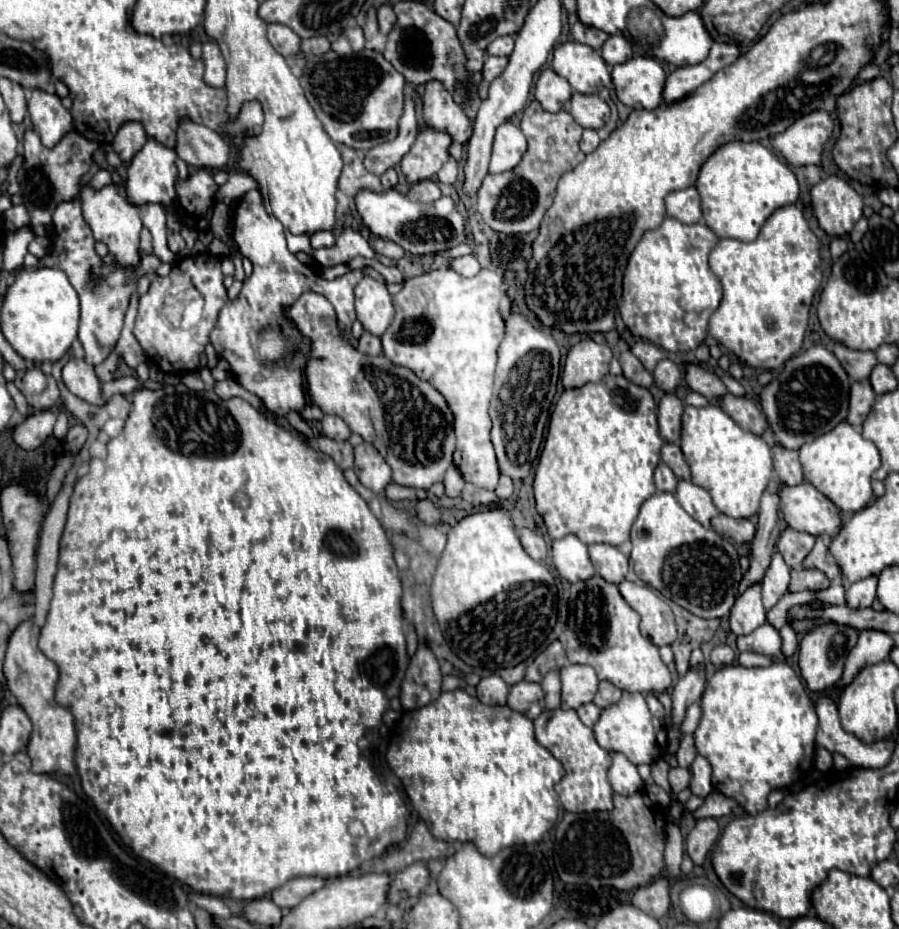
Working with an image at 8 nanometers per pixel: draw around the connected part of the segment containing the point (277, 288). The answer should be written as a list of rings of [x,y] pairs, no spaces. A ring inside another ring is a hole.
[[[257,189],[249,191],[233,211],[233,239],[237,243],[239,253],[243,257],[249,257],[249,261],[253,263],[253,273],[243,283],[241,293],[221,309],[219,321],[215,329],[211,331],[211,345],[215,347],[215,351],[219,351],[223,359],[229,361],[233,379],[239,385],[243,385],[247,391],[259,395],[269,411],[283,417],[289,411],[299,413],[311,401],[307,395],[307,379],[303,377],[303,369],[287,369],[283,365],[271,365],[271,369],[267,369],[265,365],[259,365],[255,349],[249,343],[249,331],[251,329],[259,331],[263,327],[269,327],[271,323],[281,323],[281,329],[283,329],[283,323],[289,323],[285,309],[291,307],[305,291],[315,291],[315,293],[325,295],[329,303],[335,307],[339,327],[343,331],[351,329],[355,321],[353,287],[363,277],[363,269],[349,271],[329,281],[317,275],[311,267],[303,265],[287,249],[285,229],[273,215],[267,213],[263,205],[263,197]]]

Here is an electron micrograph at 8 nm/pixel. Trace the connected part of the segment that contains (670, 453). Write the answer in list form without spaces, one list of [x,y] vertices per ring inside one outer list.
[[[663,443],[663,447],[661,447],[661,459],[671,467],[671,471],[673,471],[677,477],[691,479],[691,475],[689,475],[689,465],[685,463],[683,453],[681,453],[681,447],[679,447],[677,443]]]

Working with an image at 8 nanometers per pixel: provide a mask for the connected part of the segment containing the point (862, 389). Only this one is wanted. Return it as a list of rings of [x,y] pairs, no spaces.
[[[853,381],[851,395],[849,395],[847,423],[853,427],[861,427],[867,413],[871,411],[873,403],[875,403],[875,393],[871,389],[871,383],[869,381]]]

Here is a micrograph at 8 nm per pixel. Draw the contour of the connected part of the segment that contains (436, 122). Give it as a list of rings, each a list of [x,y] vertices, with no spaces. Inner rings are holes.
[[[427,83],[423,95],[423,123],[435,131],[449,133],[451,137],[463,137],[463,145],[467,137],[471,137],[471,121],[463,113],[459,105],[455,105],[453,97],[439,83]]]

